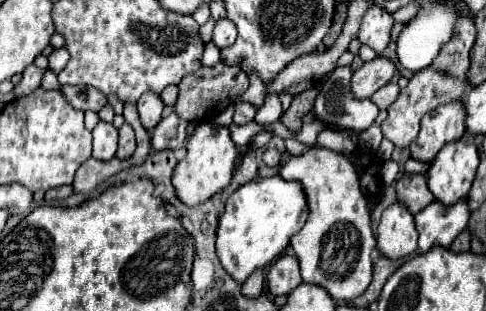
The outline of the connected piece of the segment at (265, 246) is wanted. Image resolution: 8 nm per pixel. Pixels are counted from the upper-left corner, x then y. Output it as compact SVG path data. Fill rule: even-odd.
M281 175L255 179L231 193L217 227L217 255L227 273L237 281L245 281L255 269L263 269L277 259L295 231L307 219L307 195L297 181L287 181Z

